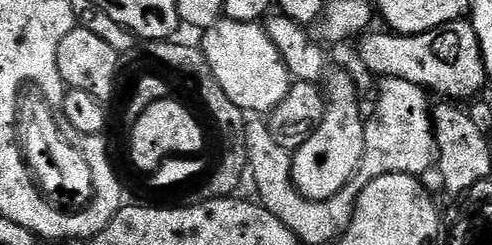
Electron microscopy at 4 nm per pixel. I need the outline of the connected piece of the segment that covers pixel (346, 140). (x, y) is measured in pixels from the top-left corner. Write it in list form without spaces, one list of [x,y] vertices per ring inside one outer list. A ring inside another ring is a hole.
[[[342,70],[339,74],[331,73],[325,83],[326,114],[322,122],[314,130],[313,136],[303,144],[302,149],[293,151],[293,176],[295,183],[302,184],[306,174],[302,169],[305,166],[318,165],[318,174],[326,178],[331,191],[346,186],[346,181],[360,164],[366,149],[364,148],[364,132],[366,122],[362,118],[362,110],[358,107],[358,86],[348,71]],[[327,85],[327,86],[326,86]],[[330,93],[330,94],[329,94]]]

